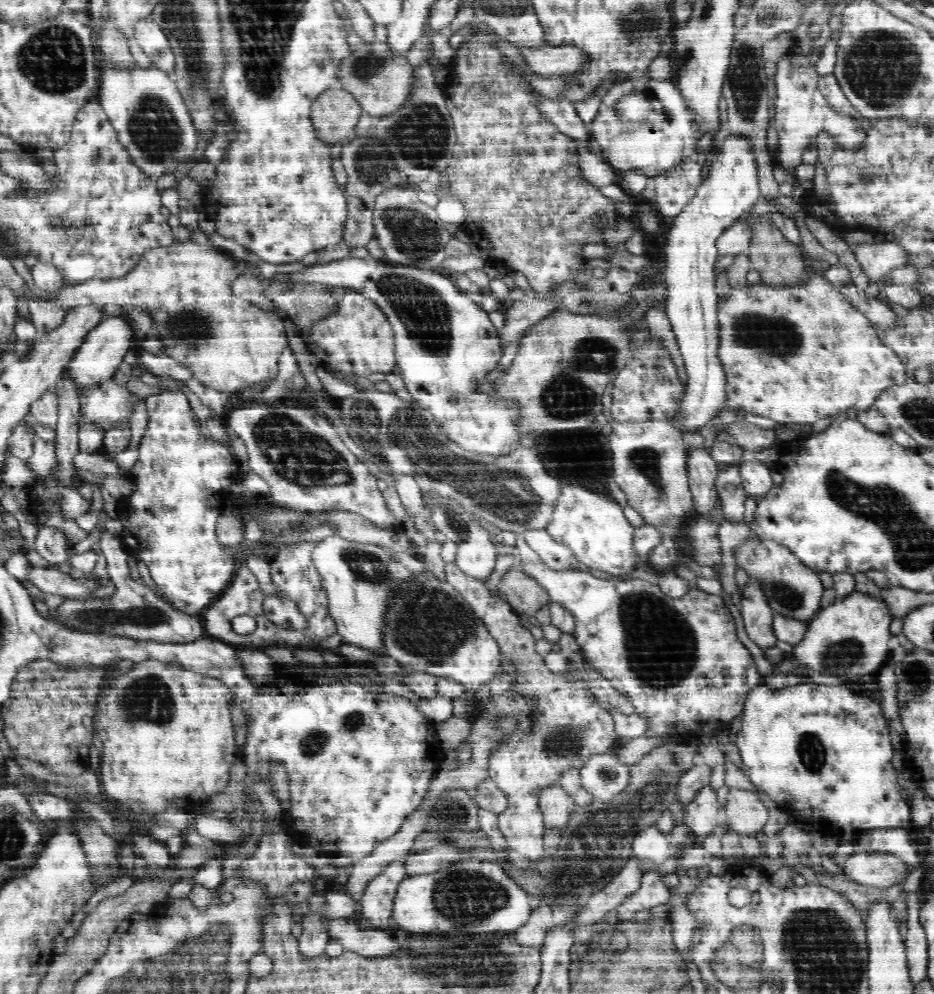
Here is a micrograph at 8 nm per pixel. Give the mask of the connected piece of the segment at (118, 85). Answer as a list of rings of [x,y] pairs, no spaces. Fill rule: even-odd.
[[[102,57],[99,58],[99,66],[101,79],[96,99],[102,102],[106,114],[110,114],[117,139],[143,173],[149,178],[159,178],[173,174],[180,164],[199,157],[199,134],[169,74],[154,64],[133,70],[134,74],[118,74],[118,69]]]

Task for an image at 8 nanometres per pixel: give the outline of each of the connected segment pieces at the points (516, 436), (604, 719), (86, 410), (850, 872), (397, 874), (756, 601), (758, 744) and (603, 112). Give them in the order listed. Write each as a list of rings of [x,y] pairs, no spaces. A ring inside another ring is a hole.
[[[344,255],[338,260],[328,262],[326,266],[308,265],[306,272],[288,274],[288,282],[300,284],[320,283],[327,286],[354,287],[362,291],[366,297],[373,299],[389,319],[394,327],[395,370],[400,368],[404,390],[408,390],[411,400],[418,402],[418,406],[430,410],[434,418],[452,441],[462,446],[464,450],[484,452],[484,454],[508,454],[512,448],[518,446],[522,434],[518,429],[520,416],[510,404],[494,402],[486,392],[478,392],[476,384],[490,372],[498,368],[498,361],[503,355],[501,339],[498,330],[478,304],[474,304],[466,294],[462,294],[454,284],[451,276],[442,276],[438,272],[430,272],[426,267],[406,266],[405,264],[391,264],[386,261],[376,261],[371,256],[366,258],[348,257]]]
[[[451,563],[446,565],[446,578],[449,584],[454,587],[454,589],[465,599],[465,602],[471,607],[471,609],[482,619],[482,622],[486,625],[486,628],[490,631],[490,634],[494,637],[494,640],[498,641],[499,652],[502,653],[502,657],[504,659],[503,663],[506,665],[510,674],[512,674],[512,682],[510,684],[510,688],[504,692],[504,694],[486,694],[486,698],[470,698],[470,702],[466,702],[466,719],[468,719],[471,723],[476,722],[476,720],[480,720],[480,716],[482,714],[489,714],[491,716],[491,720],[502,720],[502,718],[509,718],[509,720],[513,720],[515,725],[513,726],[513,731],[511,733],[504,733],[503,737],[497,742],[497,747],[489,752],[487,756],[487,772],[490,779],[492,779],[502,792],[506,793],[508,806],[505,812],[497,815],[497,827],[500,829],[502,836],[505,836],[507,845],[509,850],[516,850],[524,856],[524,858],[529,858],[534,862],[538,862],[542,857],[546,856],[544,854],[544,830],[546,830],[545,822],[543,821],[543,815],[541,812],[541,790],[548,788],[550,785],[558,784],[560,785],[560,780],[562,778],[562,774],[564,772],[568,772],[570,769],[580,770],[586,760],[590,758],[590,756],[595,754],[604,754],[608,753],[610,750],[610,746],[614,744],[614,742],[618,742],[619,738],[615,731],[615,724],[612,718],[612,715],[607,710],[602,710],[600,706],[596,706],[596,702],[594,702],[594,696],[586,690],[586,686],[584,686],[584,682],[580,682],[580,680],[566,680],[566,676],[564,673],[552,673],[546,666],[544,666],[544,658],[538,655],[538,650],[536,650],[536,643],[534,640],[534,634],[530,633],[529,630],[526,630],[521,623],[519,622],[519,614],[513,611],[513,608],[510,607],[510,604],[506,602],[505,599],[500,599],[498,595],[492,595],[490,590],[486,587],[484,581],[478,581],[476,578],[472,578],[472,576],[467,576],[464,572],[460,571],[456,564]]]
[[[109,378],[84,385],[79,390],[79,416],[100,432],[106,432],[130,416],[130,396],[124,386],[114,384]]]
[[[867,851],[848,856],[842,870],[858,884],[886,888],[906,880],[909,868],[910,865],[900,862],[893,854]]]
[[[406,858],[388,864],[382,874],[377,874],[374,880],[368,882],[361,901],[358,903],[358,910],[364,918],[363,927],[387,930],[390,917],[393,916],[394,897],[404,878],[408,878]]]
[[[748,579],[741,598],[741,614],[750,640],[761,649],[772,648],[777,641],[773,631],[774,611],[764,597],[760,584]]]
[[[802,680],[798,681],[796,685],[792,684],[783,689],[770,689],[766,685],[760,684],[746,695],[741,718],[743,720],[742,727],[737,735],[733,737],[733,742],[738,749],[749,779],[758,788],[757,790],[768,794],[776,802],[780,810],[784,810],[789,816],[798,815],[797,821],[806,824],[810,823],[822,829],[834,825],[839,829],[855,827],[857,830],[862,831],[875,828],[906,828],[908,823],[911,822],[911,806],[908,801],[904,802],[902,800],[899,778],[891,763],[894,748],[890,741],[890,729],[887,726],[887,719],[883,715],[880,704],[869,695],[862,697],[845,685],[827,686]]]
[[[631,79],[605,92],[598,115],[588,123],[588,128],[593,139],[602,148],[604,160],[617,172],[636,170],[653,179],[661,178],[664,173],[680,165],[686,157],[694,159],[696,142],[700,140],[696,120],[698,116],[690,108],[690,104],[685,102],[679,85],[670,80],[640,82]],[[628,94],[642,94],[652,106],[649,118],[640,127],[632,127],[616,115],[616,104]]]

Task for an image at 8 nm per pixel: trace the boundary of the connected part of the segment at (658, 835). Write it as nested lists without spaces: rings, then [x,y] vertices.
[[[656,826],[646,827],[636,835],[631,851],[632,856],[658,866],[661,866],[673,853],[669,835],[660,832]]]

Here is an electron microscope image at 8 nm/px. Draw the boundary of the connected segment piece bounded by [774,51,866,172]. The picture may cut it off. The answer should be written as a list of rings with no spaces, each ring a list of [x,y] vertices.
[[[792,52],[782,56],[776,66],[776,114],[774,114],[775,128],[779,136],[777,160],[782,167],[792,172],[802,164],[804,152],[814,147],[816,137],[820,132],[827,132],[834,136],[834,140],[844,148],[854,149],[866,138],[862,126],[850,116],[834,112],[826,98],[818,91],[820,74],[807,52]]]

